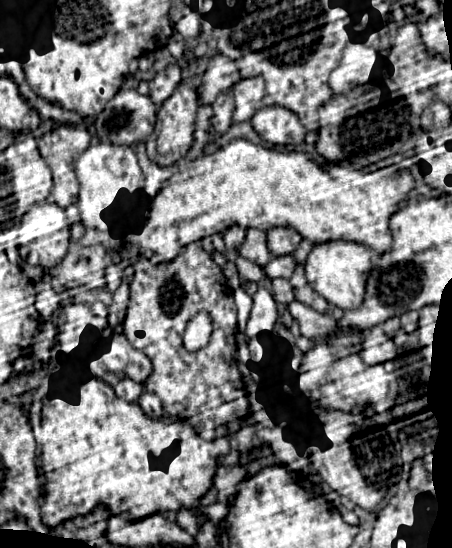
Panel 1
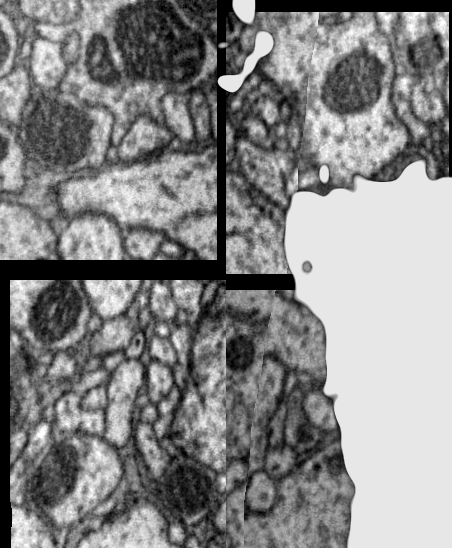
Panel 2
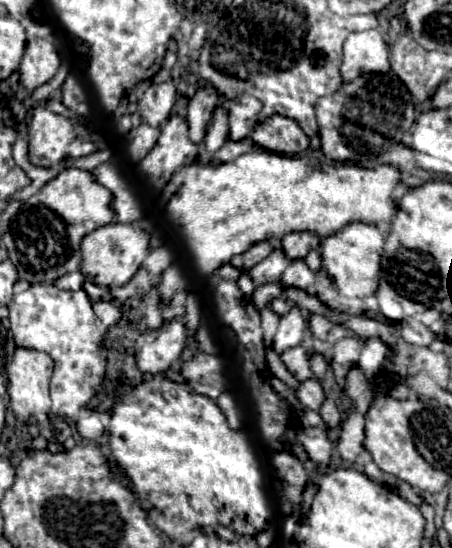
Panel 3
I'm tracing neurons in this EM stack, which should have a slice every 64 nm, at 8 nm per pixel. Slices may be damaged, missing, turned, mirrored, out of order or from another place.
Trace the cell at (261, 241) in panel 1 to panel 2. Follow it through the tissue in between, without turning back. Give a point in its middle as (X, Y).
(186, 292)

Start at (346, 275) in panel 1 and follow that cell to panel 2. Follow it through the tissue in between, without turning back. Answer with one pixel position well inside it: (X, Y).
(91, 249)

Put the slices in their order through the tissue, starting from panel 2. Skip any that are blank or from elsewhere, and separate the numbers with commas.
2, 3, 1

